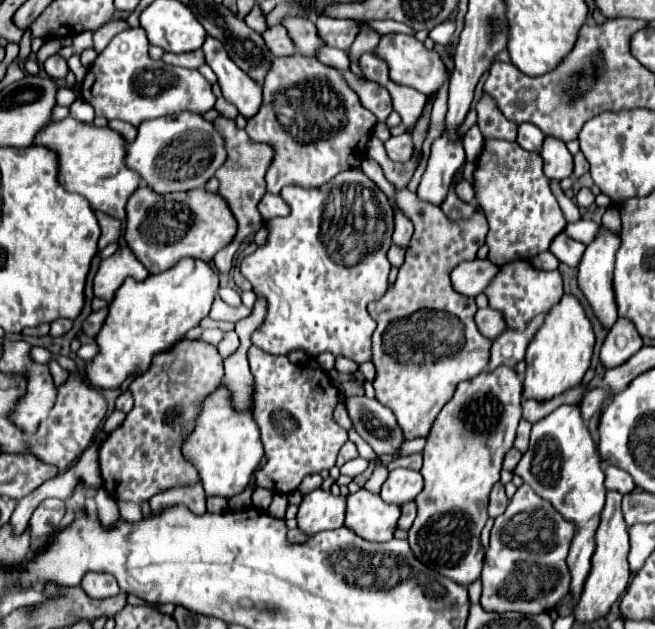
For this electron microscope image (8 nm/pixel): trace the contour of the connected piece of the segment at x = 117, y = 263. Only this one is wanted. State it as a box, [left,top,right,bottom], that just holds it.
[94,245,148,303]

